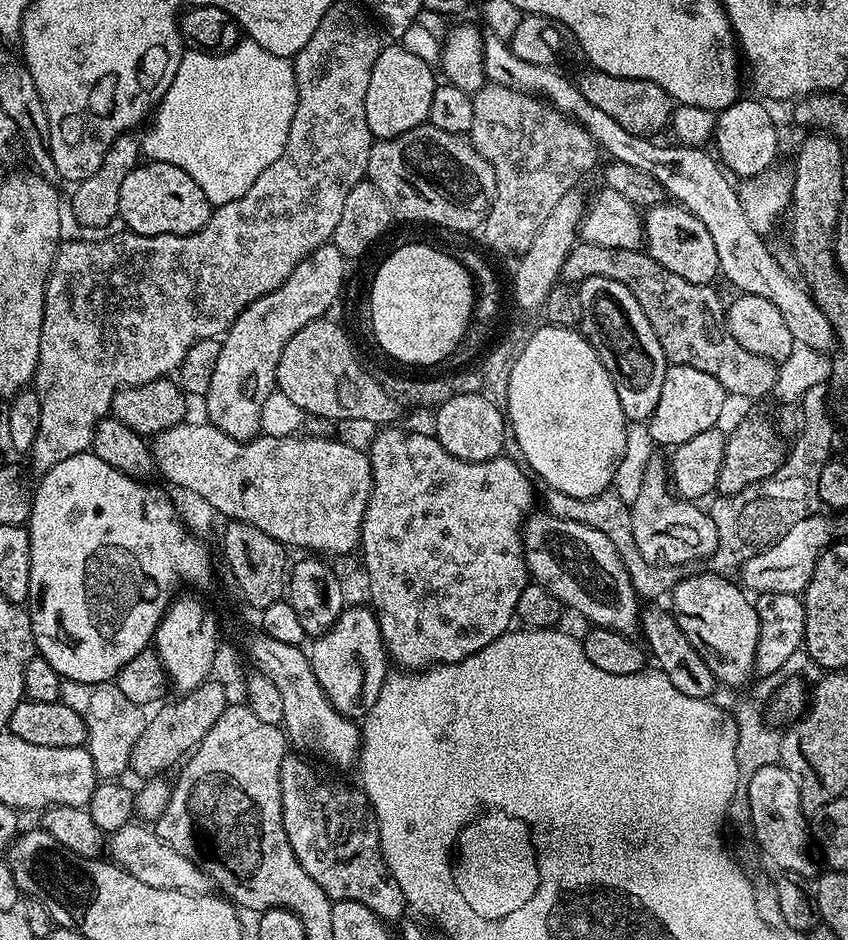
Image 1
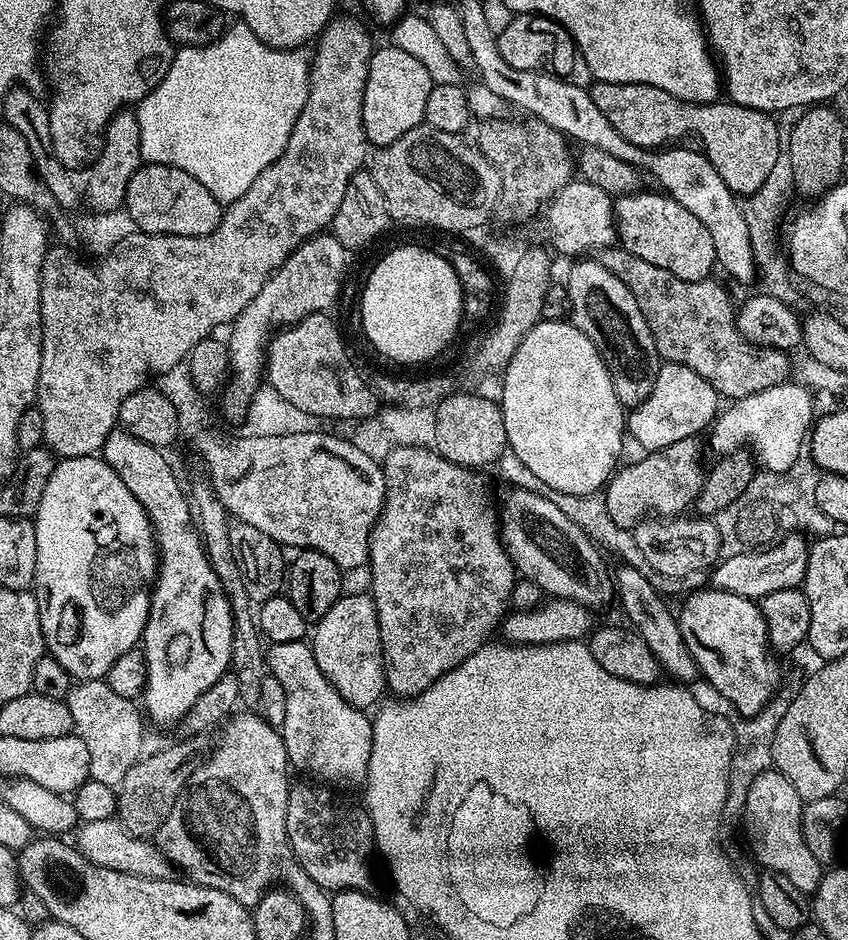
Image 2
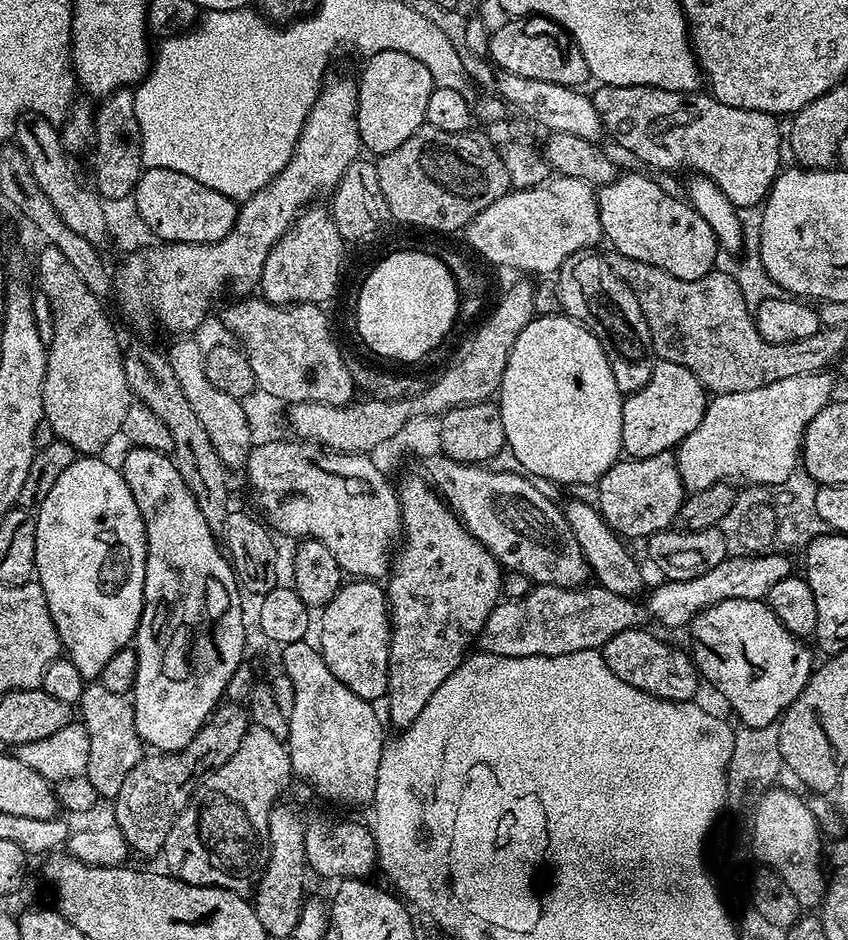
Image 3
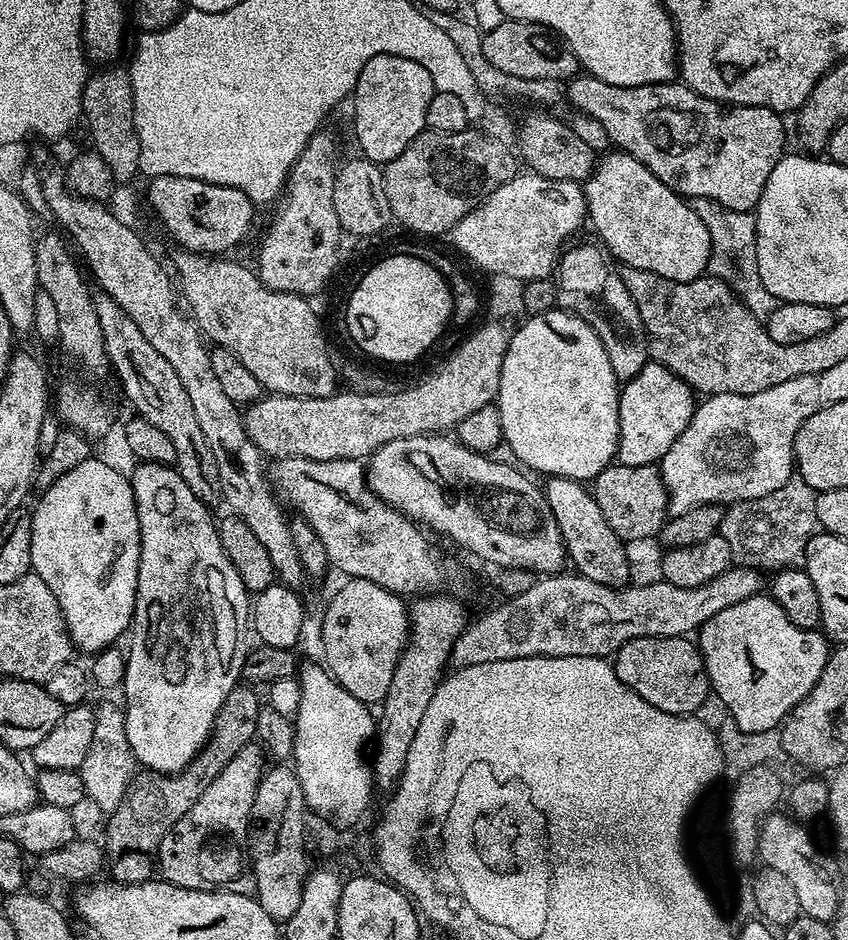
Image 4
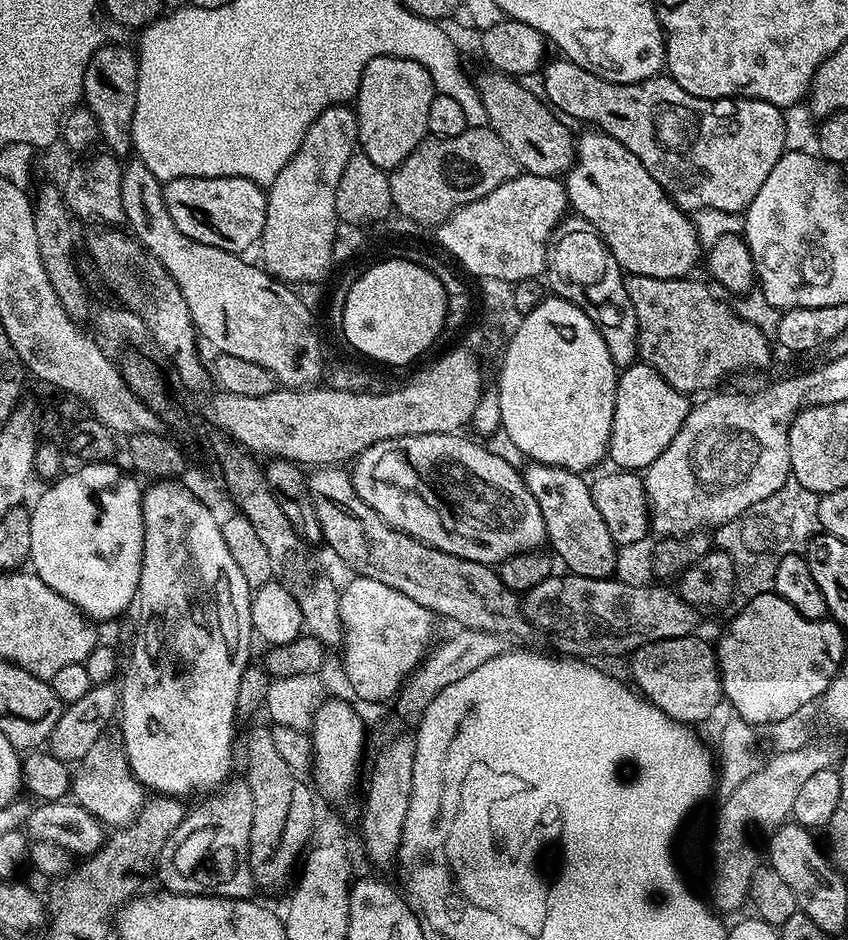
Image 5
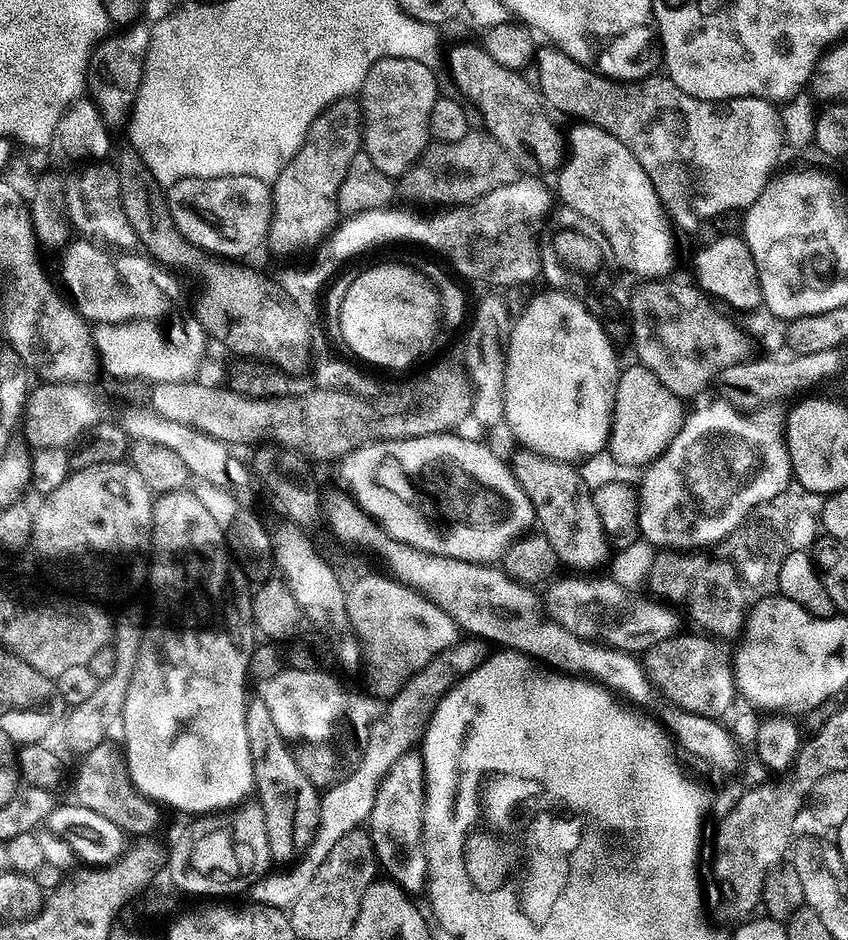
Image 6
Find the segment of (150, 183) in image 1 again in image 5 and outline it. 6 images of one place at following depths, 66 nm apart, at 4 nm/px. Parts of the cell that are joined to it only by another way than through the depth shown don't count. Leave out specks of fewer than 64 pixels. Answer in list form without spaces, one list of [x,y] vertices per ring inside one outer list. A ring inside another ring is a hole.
[[[183,176],[167,181],[163,196],[177,228],[194,242],[237,254],[260,243],[268,197],[259,184],[237,176]]]

